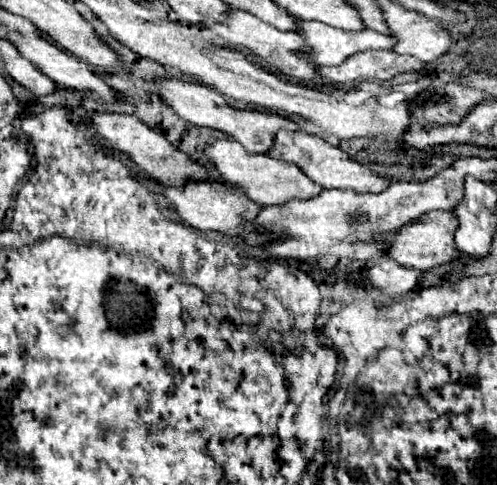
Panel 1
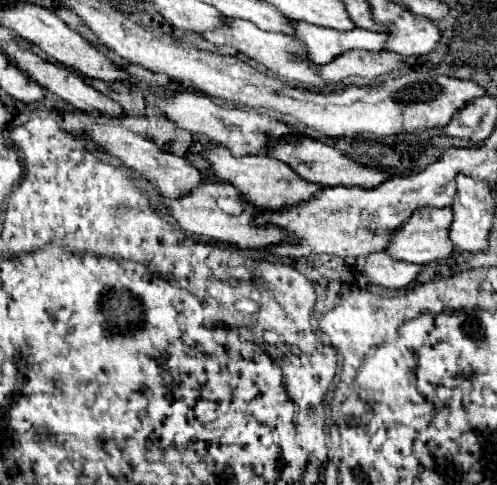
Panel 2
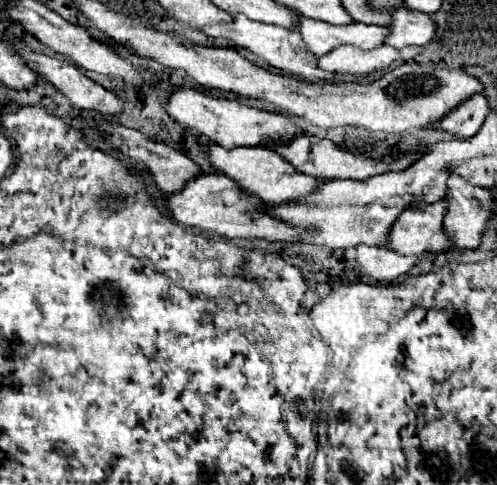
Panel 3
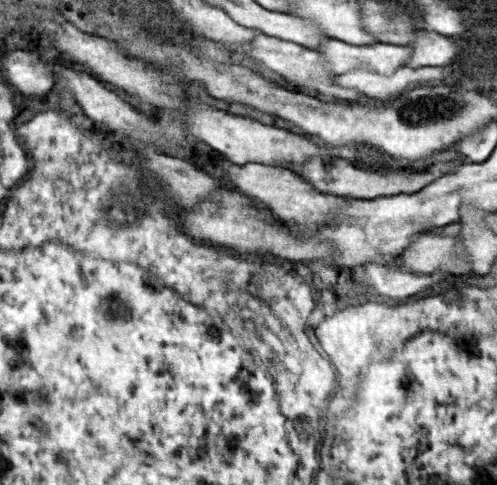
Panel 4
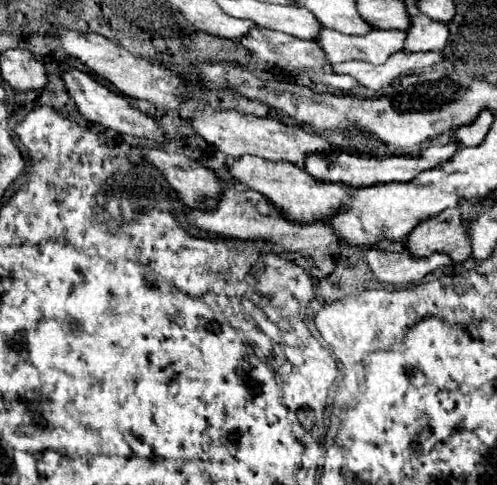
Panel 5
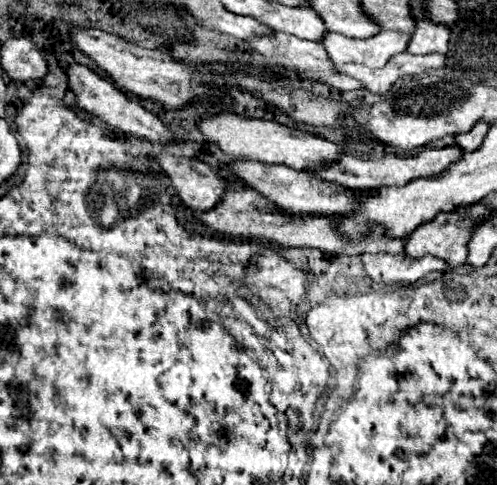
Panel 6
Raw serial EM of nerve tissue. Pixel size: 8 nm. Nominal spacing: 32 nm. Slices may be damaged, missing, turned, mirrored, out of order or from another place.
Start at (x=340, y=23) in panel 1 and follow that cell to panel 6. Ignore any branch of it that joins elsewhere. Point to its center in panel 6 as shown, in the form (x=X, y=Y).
(x=338, y=3)

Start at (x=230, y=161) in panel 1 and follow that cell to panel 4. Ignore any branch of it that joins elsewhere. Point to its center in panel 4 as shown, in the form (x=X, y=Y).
(x=289, y=196)

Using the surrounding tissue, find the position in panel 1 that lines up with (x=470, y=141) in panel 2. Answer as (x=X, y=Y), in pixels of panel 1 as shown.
(x=482, y=148)

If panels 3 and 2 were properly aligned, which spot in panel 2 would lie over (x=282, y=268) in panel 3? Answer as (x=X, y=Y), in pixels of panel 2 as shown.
(x=293, y=276)

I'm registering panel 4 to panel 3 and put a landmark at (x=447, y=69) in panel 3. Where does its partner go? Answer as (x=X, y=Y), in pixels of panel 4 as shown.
(x=461, y=92)

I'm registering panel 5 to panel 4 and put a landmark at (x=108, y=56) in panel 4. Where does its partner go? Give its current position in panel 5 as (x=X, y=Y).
(x=99, y=53)

